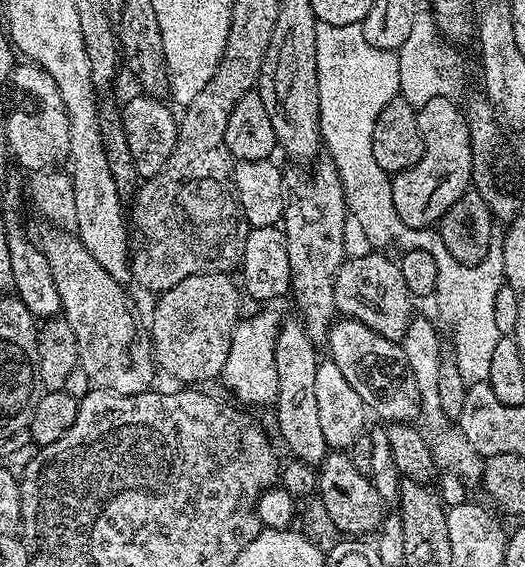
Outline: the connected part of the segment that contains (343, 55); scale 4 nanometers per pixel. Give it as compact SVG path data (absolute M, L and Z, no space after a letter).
M318 23L317 25L317 81L319 82L319 118L321 119L321 139L323 141L324 151L327 153L328 159L332 160L335 170L341 179L341 185L345 191L345 206L350 217L353 216L366 238L370 243L369 246L375 250L385 250L389 243L395 241L399 246L400 251L409 251L412 248L425 250L427 254L431 254L431 258L435 259L435 267L438 268L438 288L436 300L441 310L441 318L447 324L451 336L453 338L453 359L459 367L460 376L464 378L467 384L486 383L490 376L492 351L495 350L495 345L498 338L503 334L496 325L495 319L495 297L504 284L505 271L503 270L503 250L501 236L494 234L491 238L491 246L488 247L488 252L479 263L465 264L459 262L458 259L452 257L451 252L447 250L447 246L443 245L443 238L438 229L434 227L415 228L409 227L399 214L395 214L395 202L393 201L393 182L390 173L383 171L379 166L379 162L375 162L375 150L371 150L371 138L375 134L375 122L379 118L379 114L383 110L383 106L387 106L387 102L391 102L399 95L401 87L399 86L399 58L394 50L383 50L379 46L371 46L371 42L367 42L367 38L363 34L360 24L348 24L347 26L331 26L330 24Z

